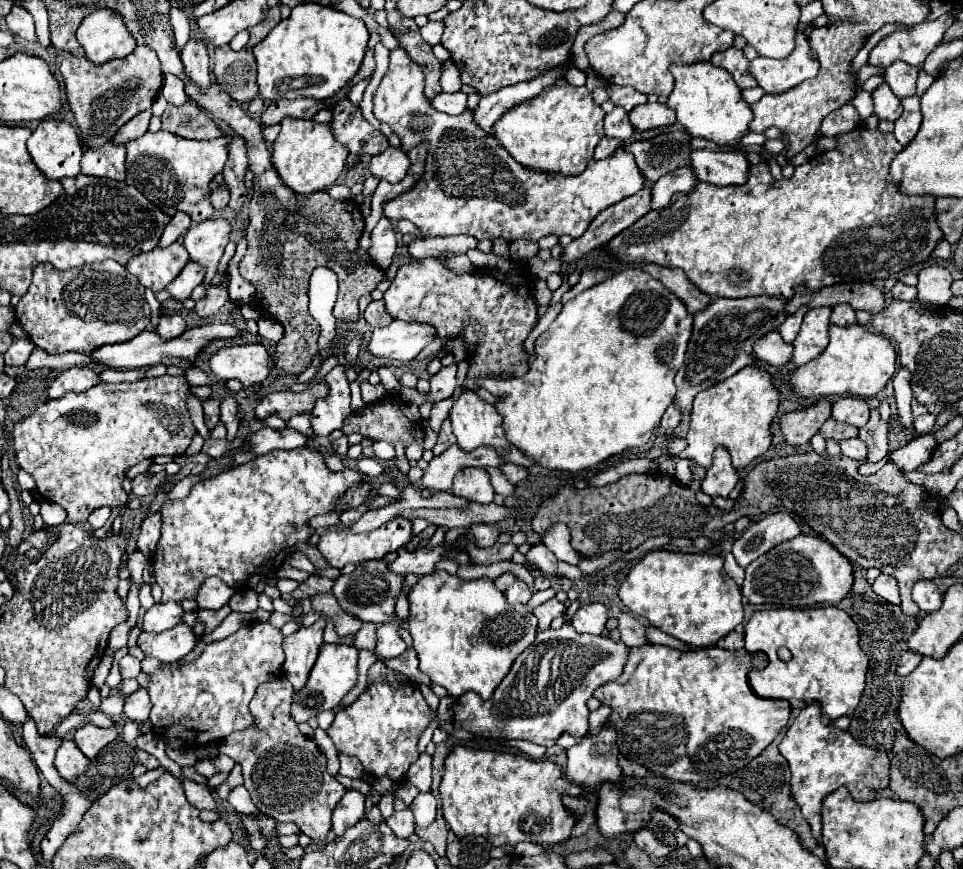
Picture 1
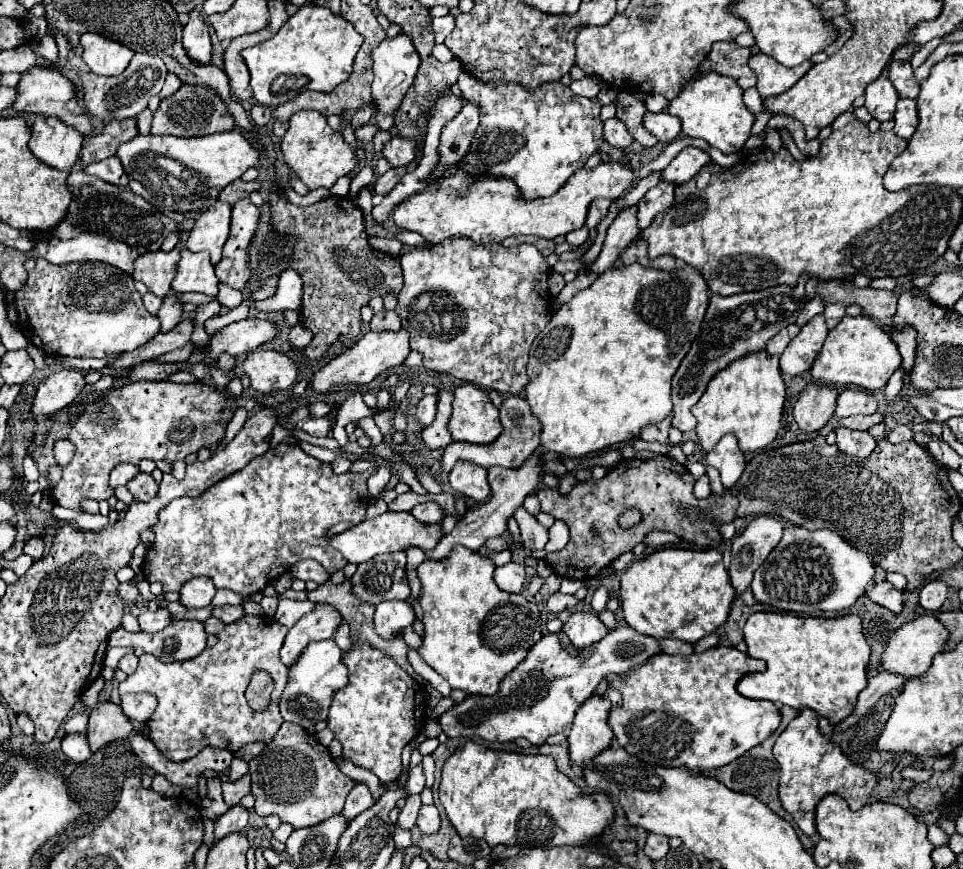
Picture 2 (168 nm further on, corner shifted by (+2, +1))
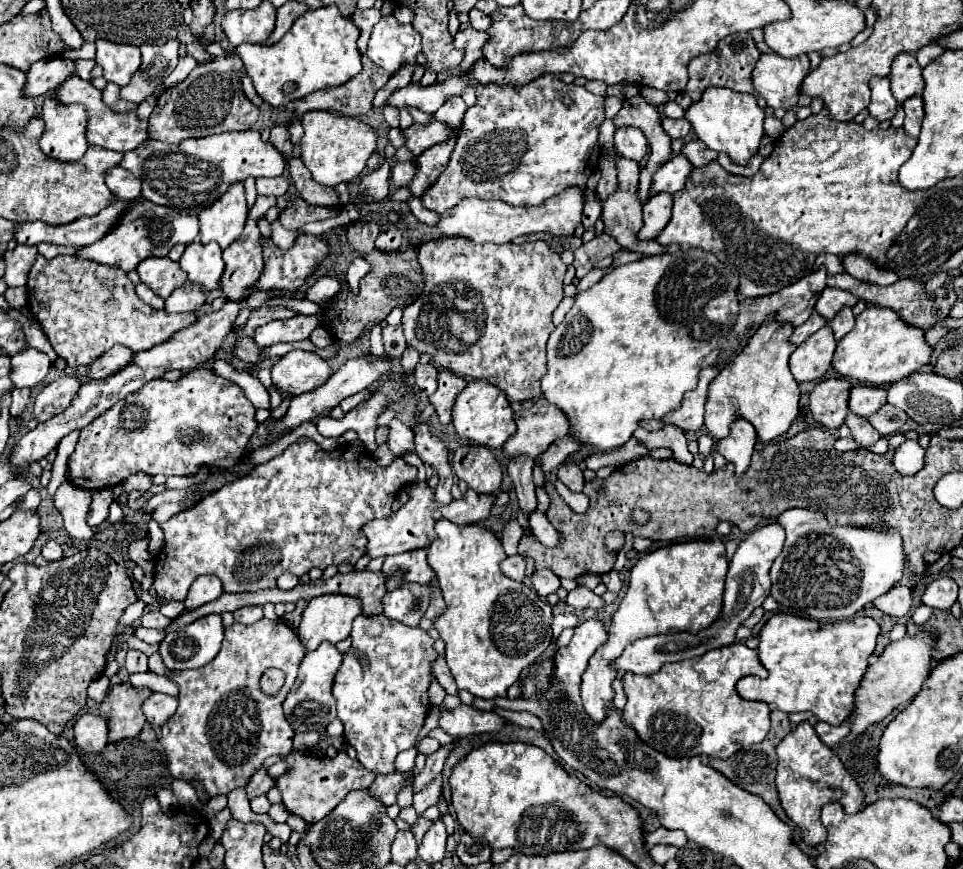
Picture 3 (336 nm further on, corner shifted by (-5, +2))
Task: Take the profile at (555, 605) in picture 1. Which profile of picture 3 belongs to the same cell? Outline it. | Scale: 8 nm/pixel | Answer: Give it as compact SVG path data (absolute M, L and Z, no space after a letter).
M578 586L572 592L568 592L566 604L574 610L584 610L584 608L602 608L604 600L600 596L596 596L592 590L586 590L586 588Z

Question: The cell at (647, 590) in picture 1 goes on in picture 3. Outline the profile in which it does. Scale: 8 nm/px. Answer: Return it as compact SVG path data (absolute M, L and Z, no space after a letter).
M720 540L664 546L636 562L636 566L630 570L628 590L614 614L612 628L608 630L608 642L596 650L596 654L590 658L588 670L582 676L582 706L594 724L606 720L606 706L614 700L612 680L616 678L616 670L610 668L610 662L638 638L672 632L696 634L708 628L720 618L722 612L726 572L726 548Z

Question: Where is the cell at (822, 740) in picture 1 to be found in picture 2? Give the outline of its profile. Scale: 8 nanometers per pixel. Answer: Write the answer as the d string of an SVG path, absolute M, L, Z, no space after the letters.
M803 709L787 725L787 729L777 737L773 753L781 769L781 777L779 777L781 805L787 813L793 815L797 827L807 837L813 837L817 832L814 823L815 809L825 795L829 793L841 795L849 803L849 809L857 811L867 803L871 791L877 785L873 773L865 771L859 765L853 765L845 755L841 755L841 749L837 749L837 745L833 745L831 739L819 733L817 713L813 713L813 709Z

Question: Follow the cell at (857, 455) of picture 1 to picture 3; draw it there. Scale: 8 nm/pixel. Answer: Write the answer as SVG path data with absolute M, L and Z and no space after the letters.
M848 414L846 416L846 426L850 428L850 432L852 432L852 438L856 440L856 444L860 446L860 448L870 448L870 446L874 446L878 440L880 440L880 434L868 424L868 420L866 418L862 418L862 416L856 416L856 414Z

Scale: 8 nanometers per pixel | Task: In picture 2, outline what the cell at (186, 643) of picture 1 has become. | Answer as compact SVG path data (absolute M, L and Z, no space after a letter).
M171 621L157 633L129 633L119 627L109 635L109 647L141 647L163 663L175 663L197 657L207 647L207 633L203 621Z

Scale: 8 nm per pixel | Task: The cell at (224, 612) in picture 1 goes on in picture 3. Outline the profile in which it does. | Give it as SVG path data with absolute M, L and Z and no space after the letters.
M248 606L248 608L238 608L234 612L234 622L240 624L254 624L262 618L262 606Z

